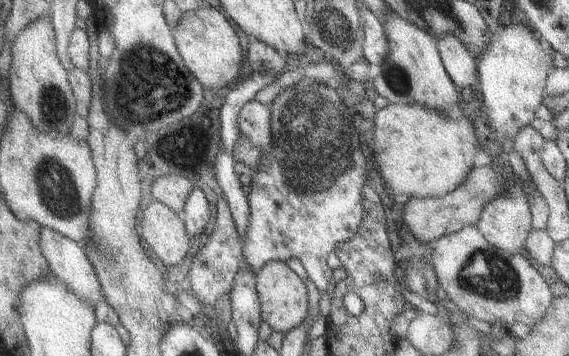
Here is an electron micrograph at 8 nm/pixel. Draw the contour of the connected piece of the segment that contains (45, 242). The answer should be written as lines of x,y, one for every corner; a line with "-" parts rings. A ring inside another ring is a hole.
44,227
42,229
41,245
50,261
53,272
58,275
66,286
82,300
88,301
93,307
98,306
105,299
105,292
101,278
95,269
94,263
88,256
87,248
80,241
64,236
57,230

